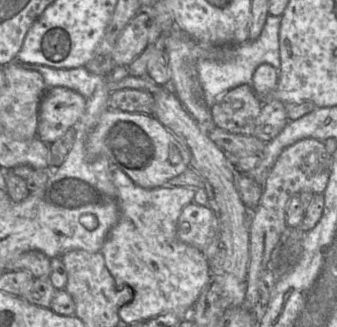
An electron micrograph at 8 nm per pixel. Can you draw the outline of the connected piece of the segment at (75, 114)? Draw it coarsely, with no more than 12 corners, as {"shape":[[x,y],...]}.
{"shape":[[48,88],[37,136],[51,145],[82,118],[87,99]]}

